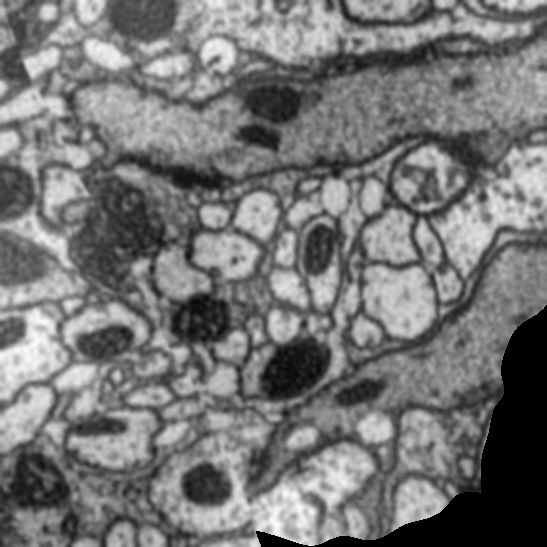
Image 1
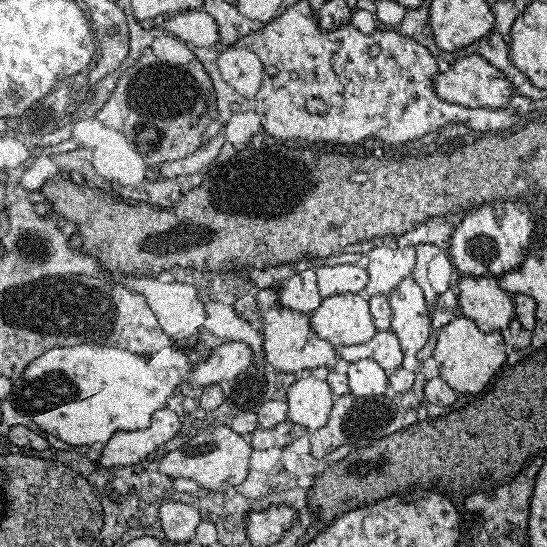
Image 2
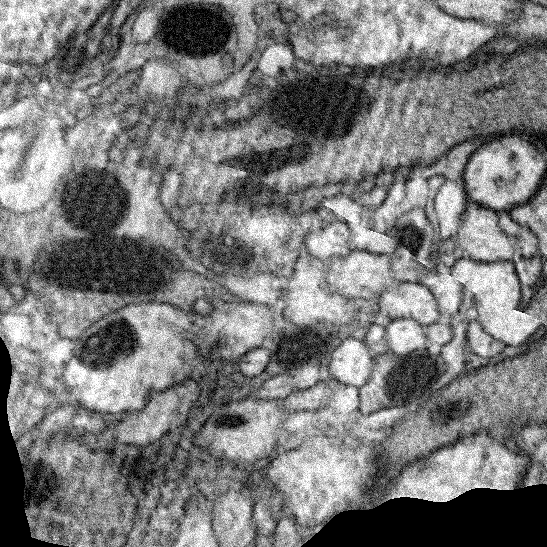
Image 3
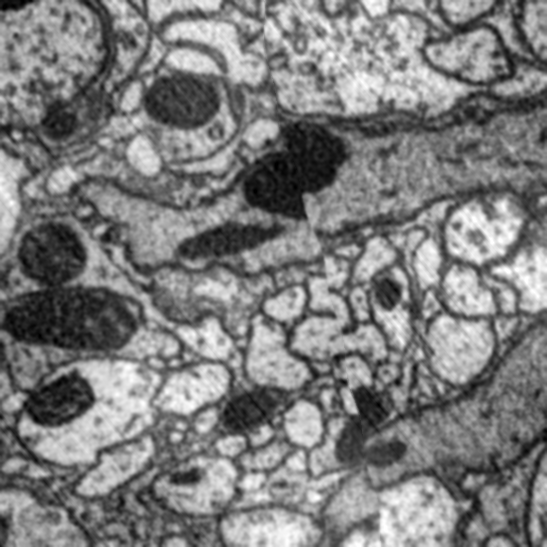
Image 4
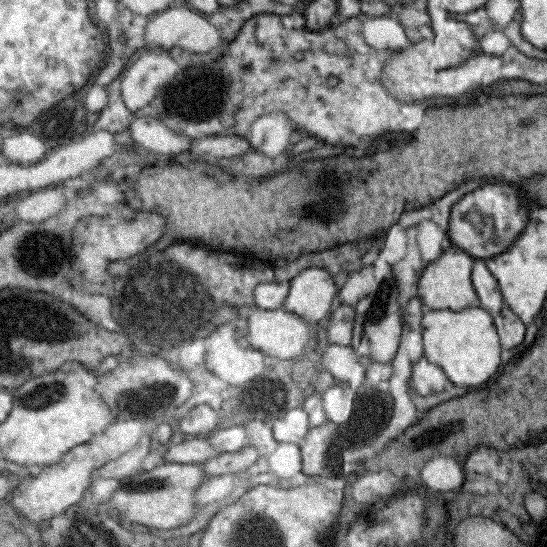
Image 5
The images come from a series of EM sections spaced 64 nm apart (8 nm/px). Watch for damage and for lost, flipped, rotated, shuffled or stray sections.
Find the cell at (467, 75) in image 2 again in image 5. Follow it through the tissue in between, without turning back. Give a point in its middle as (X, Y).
(426, 70)

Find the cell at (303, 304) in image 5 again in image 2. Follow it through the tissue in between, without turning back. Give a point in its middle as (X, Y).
(351, 279)

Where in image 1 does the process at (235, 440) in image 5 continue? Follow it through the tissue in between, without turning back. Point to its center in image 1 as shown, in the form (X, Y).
(186, 387)

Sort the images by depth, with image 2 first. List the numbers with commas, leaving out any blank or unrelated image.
2, 4, 3, 1, 5

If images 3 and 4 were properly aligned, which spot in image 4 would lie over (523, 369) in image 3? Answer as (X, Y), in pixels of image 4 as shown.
(468, 410)

